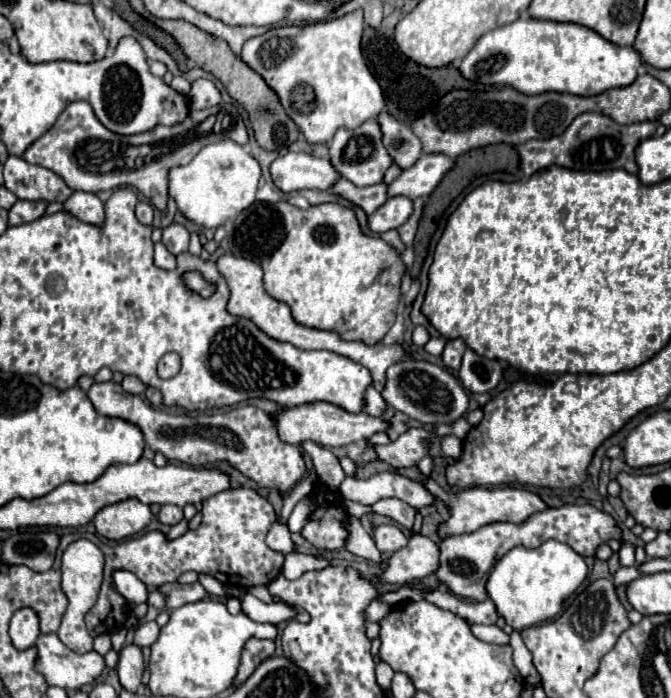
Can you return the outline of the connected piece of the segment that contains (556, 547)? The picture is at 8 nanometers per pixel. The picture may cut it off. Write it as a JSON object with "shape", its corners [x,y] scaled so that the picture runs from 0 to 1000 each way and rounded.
{"shape":[[[815,774],[800,785],[765,785],[735,814],[726,831],[726,854],[735,860],[741,880],[768,903],[827,885],[842,857],[848,857],[875,825],[872,802],[845,779]]]}

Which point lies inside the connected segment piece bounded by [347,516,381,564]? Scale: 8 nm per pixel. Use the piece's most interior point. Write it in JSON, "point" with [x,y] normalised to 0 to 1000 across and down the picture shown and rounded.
{"point":[535,777]}

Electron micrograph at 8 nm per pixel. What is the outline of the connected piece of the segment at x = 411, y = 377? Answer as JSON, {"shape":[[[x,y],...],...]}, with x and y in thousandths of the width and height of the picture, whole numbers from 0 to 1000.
{"shape":[[[601,516],[586,521],[577,530],[577,553],[568,564],[574,576],[589,587],[604,590],[610,599],[627,607],[645,607],[645,610],[675,607],[699,585],[699,570],[690,553],[675,542],[675,536],[669,536],[666,530],[657,530],[648,521],[627,519],[627,516]]]}

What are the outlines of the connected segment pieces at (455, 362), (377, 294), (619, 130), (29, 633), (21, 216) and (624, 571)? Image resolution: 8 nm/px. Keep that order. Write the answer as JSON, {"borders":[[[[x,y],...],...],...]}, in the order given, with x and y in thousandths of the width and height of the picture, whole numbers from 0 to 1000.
{"borders":[[[[678,484],[678,487],[666,487],[663,493],[663,501],[657,507],[660,513],[660,521],[672,530],[681,530],[687,524],[687,513],[690,513],[690,504],[693,504],[693,490],[687,484]]],[[[419,287],[413,292],[380,289],[365,304],[359,304],[353,315],[347,315],[341,358],[347,367],[377,372],[392,384],[395,418],[410,430],[431,436],[437,456],[452,467],[499,473],[511,487],[562,493],[589,461],[604,378],[595,361],[574,344],[541,335],[529,304],[517,295],[475,292],[449,301],[428,287]]],[[[872,160],[860,166],[848,183],[836,195],[824,195],[818,201],[788,201],[770,209],[773,218],[773,241],[782,252],[797,249],[800,244],[818,238],[836,238],[848,244],[872,244],[872,246],[893,246],[908,241],[931,241],[940,249],[949,249],[946,235],[946,212],[955,201],[976,192],[973,175],[949,175],[937,181],[917,178],[908,166],[890,160]]],[[[43,871],[25,874],[16,885],[13,908],[16,908],[19,926],[25,931],[46,928],[52,923],[55,911],[58,911],[58,885],[52,883],[52,877],[43,874]]],[[[25,287],[25,292],[13,301],[13,324],[28,324],[37,318],[49,318],[55,312],[61,312],[70,301],[70,289],[67,287],[55,287],[55,289],[43,289],[43,287]]],[[[925,811],[925,814],[920,817],[920,822],[914,825],[914,834],[917,834],[917,840],[925,840],[925,837],[937,837],[937,834],[943,834],[946,828],[952,828],[952,817],[949,817],[949,811],[937,811],[937,814]]]]}

